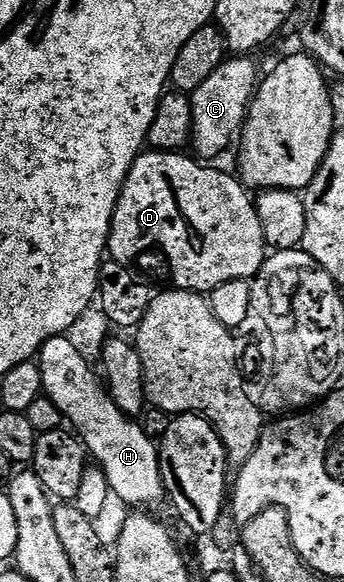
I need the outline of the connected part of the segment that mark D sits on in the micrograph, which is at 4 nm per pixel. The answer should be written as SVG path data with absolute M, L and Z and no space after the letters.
M147 149L136 157L113 213L107 238L110 258L131 267L131 255L139 255L143 262L142 270L148 276L156 275L163 285L176 291L209 293L217 289L217 285L225 285L225 281L254 280L263 268L269 248L252 192L236 176L227 176L188 155L178 151Z

